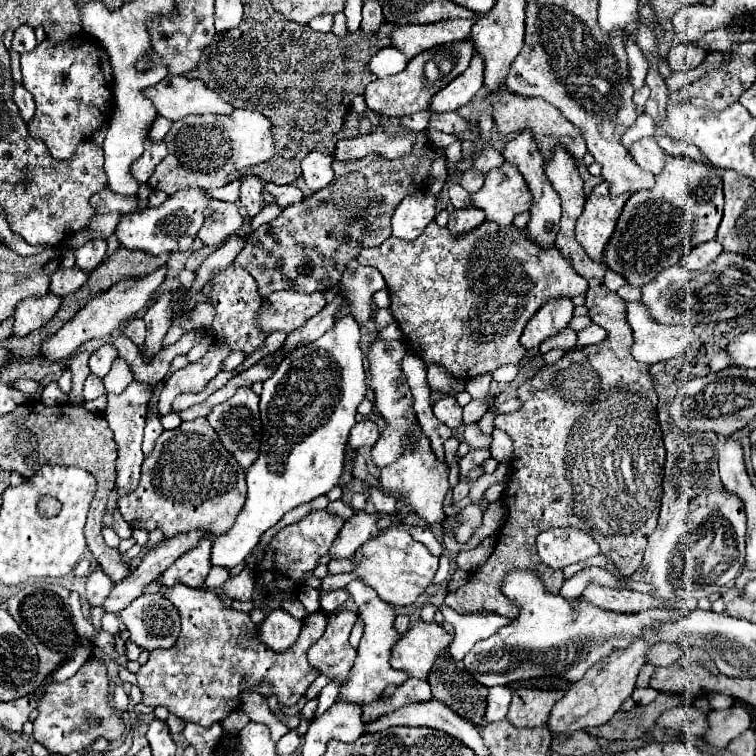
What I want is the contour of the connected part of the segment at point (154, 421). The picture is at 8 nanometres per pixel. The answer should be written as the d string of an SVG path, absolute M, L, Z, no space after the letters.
M148 413L146 417L146 431L144 431L144 453L152 451L154 447L154 441L158 439L158 435L162 433L162 425L158 421L158 415L156 413Z

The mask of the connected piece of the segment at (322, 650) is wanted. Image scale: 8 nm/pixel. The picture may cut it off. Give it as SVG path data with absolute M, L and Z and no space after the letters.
M336 611L328 615L328 625L320 641L308 649L308 661L330 679L344 681L356 659L356 649L348 643L356 623L356 613Z

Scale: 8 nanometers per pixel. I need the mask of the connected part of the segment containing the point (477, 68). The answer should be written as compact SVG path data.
M476 55L470 61L470 67L460 77L456 77L456 81L452 81L448 87L444 87L440 93L432 97L430 111L448 113L468 105L474 99L474 95L482 89L482 75L484 75L484 61L480 59L480 55Z

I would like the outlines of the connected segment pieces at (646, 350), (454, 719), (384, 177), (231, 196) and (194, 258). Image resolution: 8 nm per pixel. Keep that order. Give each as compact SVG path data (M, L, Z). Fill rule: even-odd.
M628 301L626 303L626 319L634 331L632 357L640 363L646 363L646 365L654 365L658 361L668 361L672 357L678 357L694 341L694 333L692 333L690 325L660 325L656 319L650 317L650 311L642 301Z
M428 701L422 705L406 705L404 709L398 709L396 713L390 713L388 717L380 717L372 723L368 723L370 733L384 731L394 725L408 725L408 727L430 727L440 729L458 741L462 741L466 747L470 747L478 755L490 755L490 749L484 745L482 729L476 727L472 721L458 717L452 709L448 709L440 701Z
M378 115L378 127L386 135L412 135L412 153L400 159L384 159L380 155L366 155L356 161L334 161L334 185L316 191L310 199L284 209L274 221L260 225L236 255L234 265L246 269L258 283L258 291L266 297L270 291L290 289L298 293L328 291L338 285L344 265L358 257L366 247L378 247L390 237L390 217L396 205L426 187L432 159L424 153L428 135L414 133L402 125L402 117Z
M232 181L232 183L224 185L224 187L218 187L218 189L208 191L208 195L212 195L214 199L220 199L220 201L236 201L238 187L240 187L240 181Z
M204 245L199 250L195 251L189 258L186 263L186 269L196 272L201 264L208 258L208 256L216 250L216 247L210 247Z

